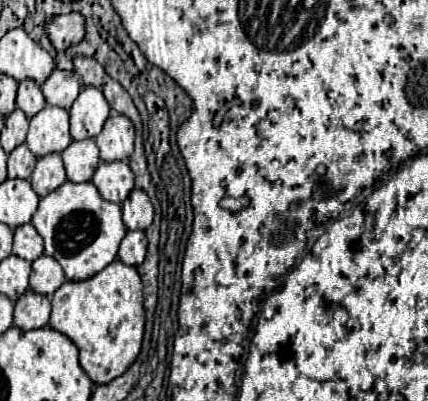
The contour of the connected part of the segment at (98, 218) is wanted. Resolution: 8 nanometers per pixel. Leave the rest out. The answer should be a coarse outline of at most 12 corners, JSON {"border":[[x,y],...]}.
{"border":[[66,181],[32,225],[68,281],[108,267],[126,227],[94,183]]}

